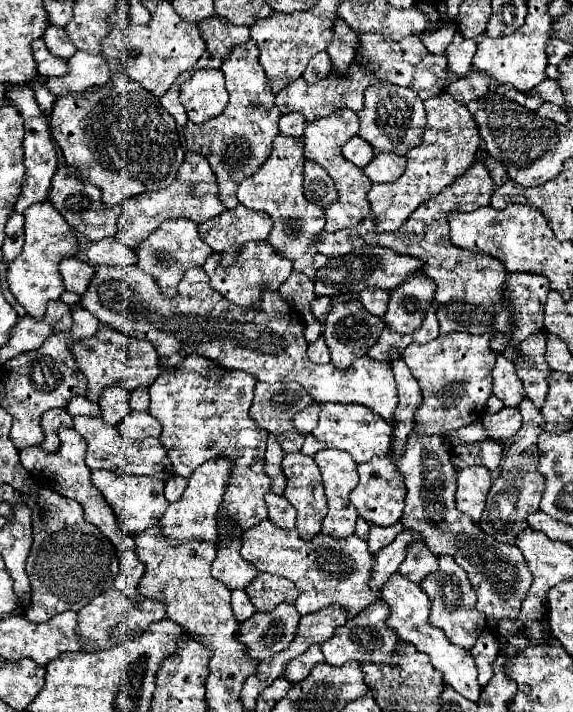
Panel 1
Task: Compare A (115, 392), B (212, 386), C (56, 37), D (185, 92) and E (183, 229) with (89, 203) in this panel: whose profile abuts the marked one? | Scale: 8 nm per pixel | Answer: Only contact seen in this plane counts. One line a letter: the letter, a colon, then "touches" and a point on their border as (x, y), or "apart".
A: apart
B: apart
C: apart
D: apart
E: apart

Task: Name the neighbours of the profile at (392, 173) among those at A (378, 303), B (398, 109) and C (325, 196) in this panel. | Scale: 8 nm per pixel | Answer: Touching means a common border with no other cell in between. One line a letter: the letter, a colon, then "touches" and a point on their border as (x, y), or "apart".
A: apart
B: touches (390, 152)
C: apart

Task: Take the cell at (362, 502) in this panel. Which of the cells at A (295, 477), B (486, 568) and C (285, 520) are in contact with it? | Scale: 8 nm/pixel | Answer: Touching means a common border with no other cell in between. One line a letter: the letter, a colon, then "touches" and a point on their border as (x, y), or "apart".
A: apart
B: touches (403, 481)
C: apart

